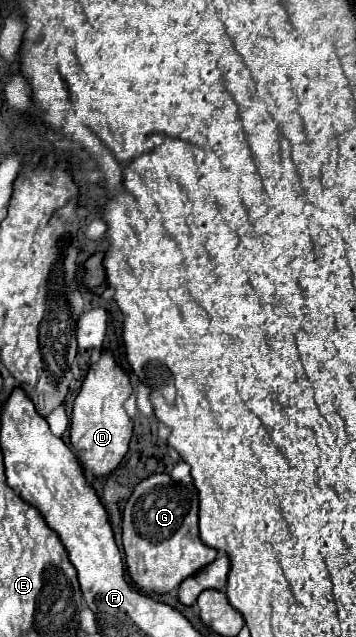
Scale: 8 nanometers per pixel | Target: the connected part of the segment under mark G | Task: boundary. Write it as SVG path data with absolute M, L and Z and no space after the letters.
M153 473L147 479L143 479L131 493L131 497L125 503L123 511L123 549L127 559L127 569L133 585L143 593L169 593L171 589L179 587L181 581L185 581L189 575L203 569L207 563L215 561L217 551L203 545L199 539L197 529L197 491L193 485L179 485L171 479L167 473Z

